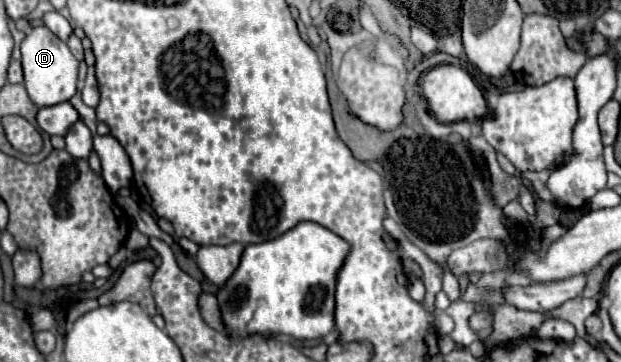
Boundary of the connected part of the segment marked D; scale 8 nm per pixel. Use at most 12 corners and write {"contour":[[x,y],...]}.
{"contour":[[47,26],[21,42],[25,88],[39,108],[77,92],[79,60]]}

